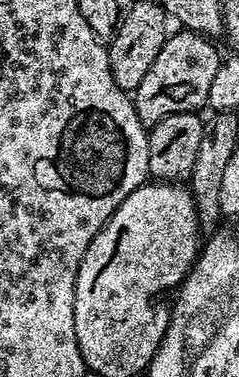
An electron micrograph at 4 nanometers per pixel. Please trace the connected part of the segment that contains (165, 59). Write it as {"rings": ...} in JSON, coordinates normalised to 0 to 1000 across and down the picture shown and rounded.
{"rings":[[[757,77],[757,90],[707,88],[690,98],[644,170],[577,223],[561,244],[561,284],[590,324],[632,329],[695,308],[799,302],[833,294],[870,268],[879,223],[895,223],[895,199],[912,194],[929,143],[904,135],[900,109],[799,77]]]}

